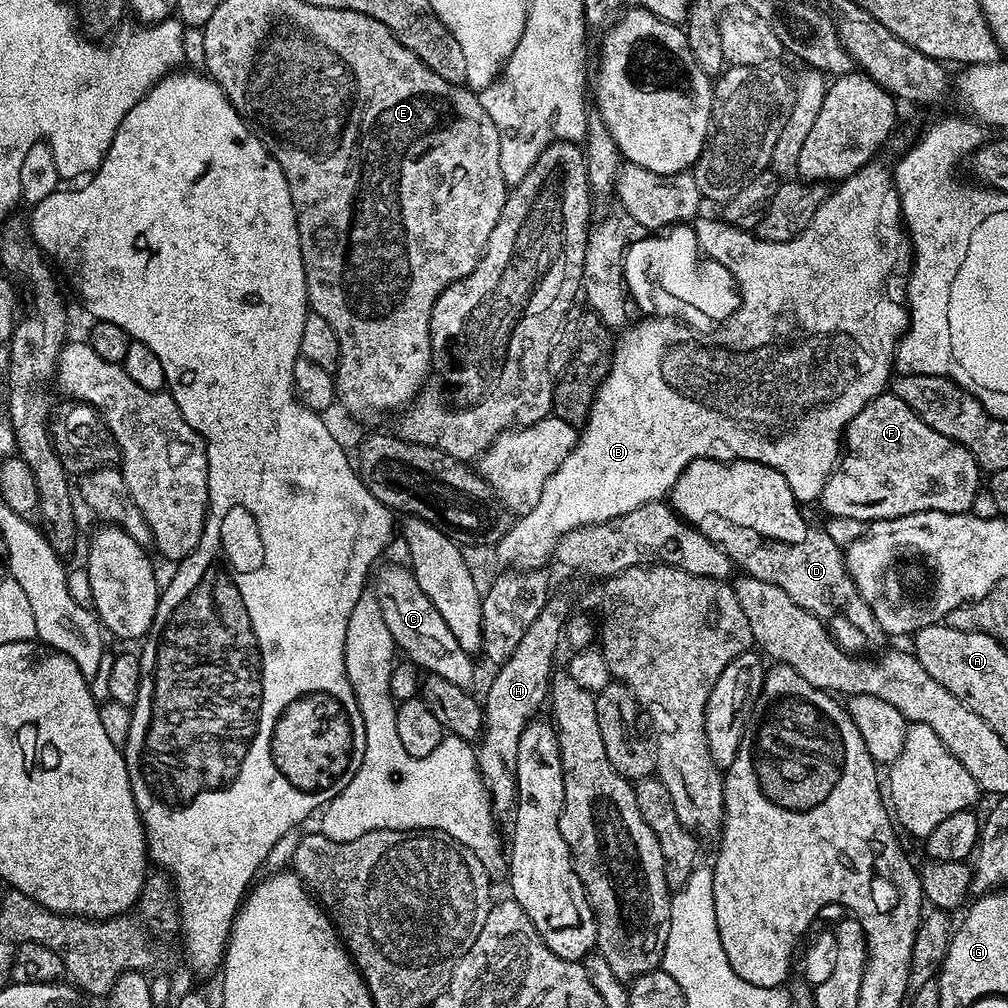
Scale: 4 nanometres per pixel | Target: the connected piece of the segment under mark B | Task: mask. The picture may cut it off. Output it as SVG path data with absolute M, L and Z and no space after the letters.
M873 162L862 166L853 176L839 181L829 191L826 202L818 206L818 214L814 214L810 226L806 226L802 234L786 242L766 242L751 231L725 224L720 218L697 219L694 228L708 228L708 240L712 240L712 244L720 244L720 260L724 260L724 264L728 265L732 272L736 272L736 276L740 276L740 284L744 284L744 300L748 300L748 308L744 308L744 312L740 312L740 316L735 316L732 320L732 332L728 332L728 344L720 344L720 348L712 348L712 344L708 344L708 348L704 348L704 344L692 344L687 328L677 328L675 323L655 318L641 319L621 335L625 336L617 342L616 348L614 347L611 353L612 365L602 386L596 391L588 420L579 433L574 450L566 454L562 466L558 466L558 470L554 470L554 474L550 474L550 478L546 480L546 486L542 488L542 498L538 498L538 506L534 506L534 510L519 517L509 527L507 534L494 546L496 560L508 567L505 569L543 569L544 563L553 559L556 544L568 531L588 525L604 524L610 519L616 519L632 510L637 510L643 504L663 501L671 493L674 482L678 482L682 470L686 470L686 466L690 466L690 462L698 458L726 461L749 460L765 464L778 470L782 478L790 482L790 490L801 505L808 506L811 500L812 503L819 501L822 486L826 484L826 478L836 467L842 455L844 429L854 418L854 414L858 414L858 410L866 406L866 402L878 398L889 387L894 376L896 341L908 331L910 323L907 307L901 301L899 304L888 289L892 275L899 268L907 269L910 264L910 241L904 227L904 217L900 214L896 181L889 169L887 172L880 162Z

